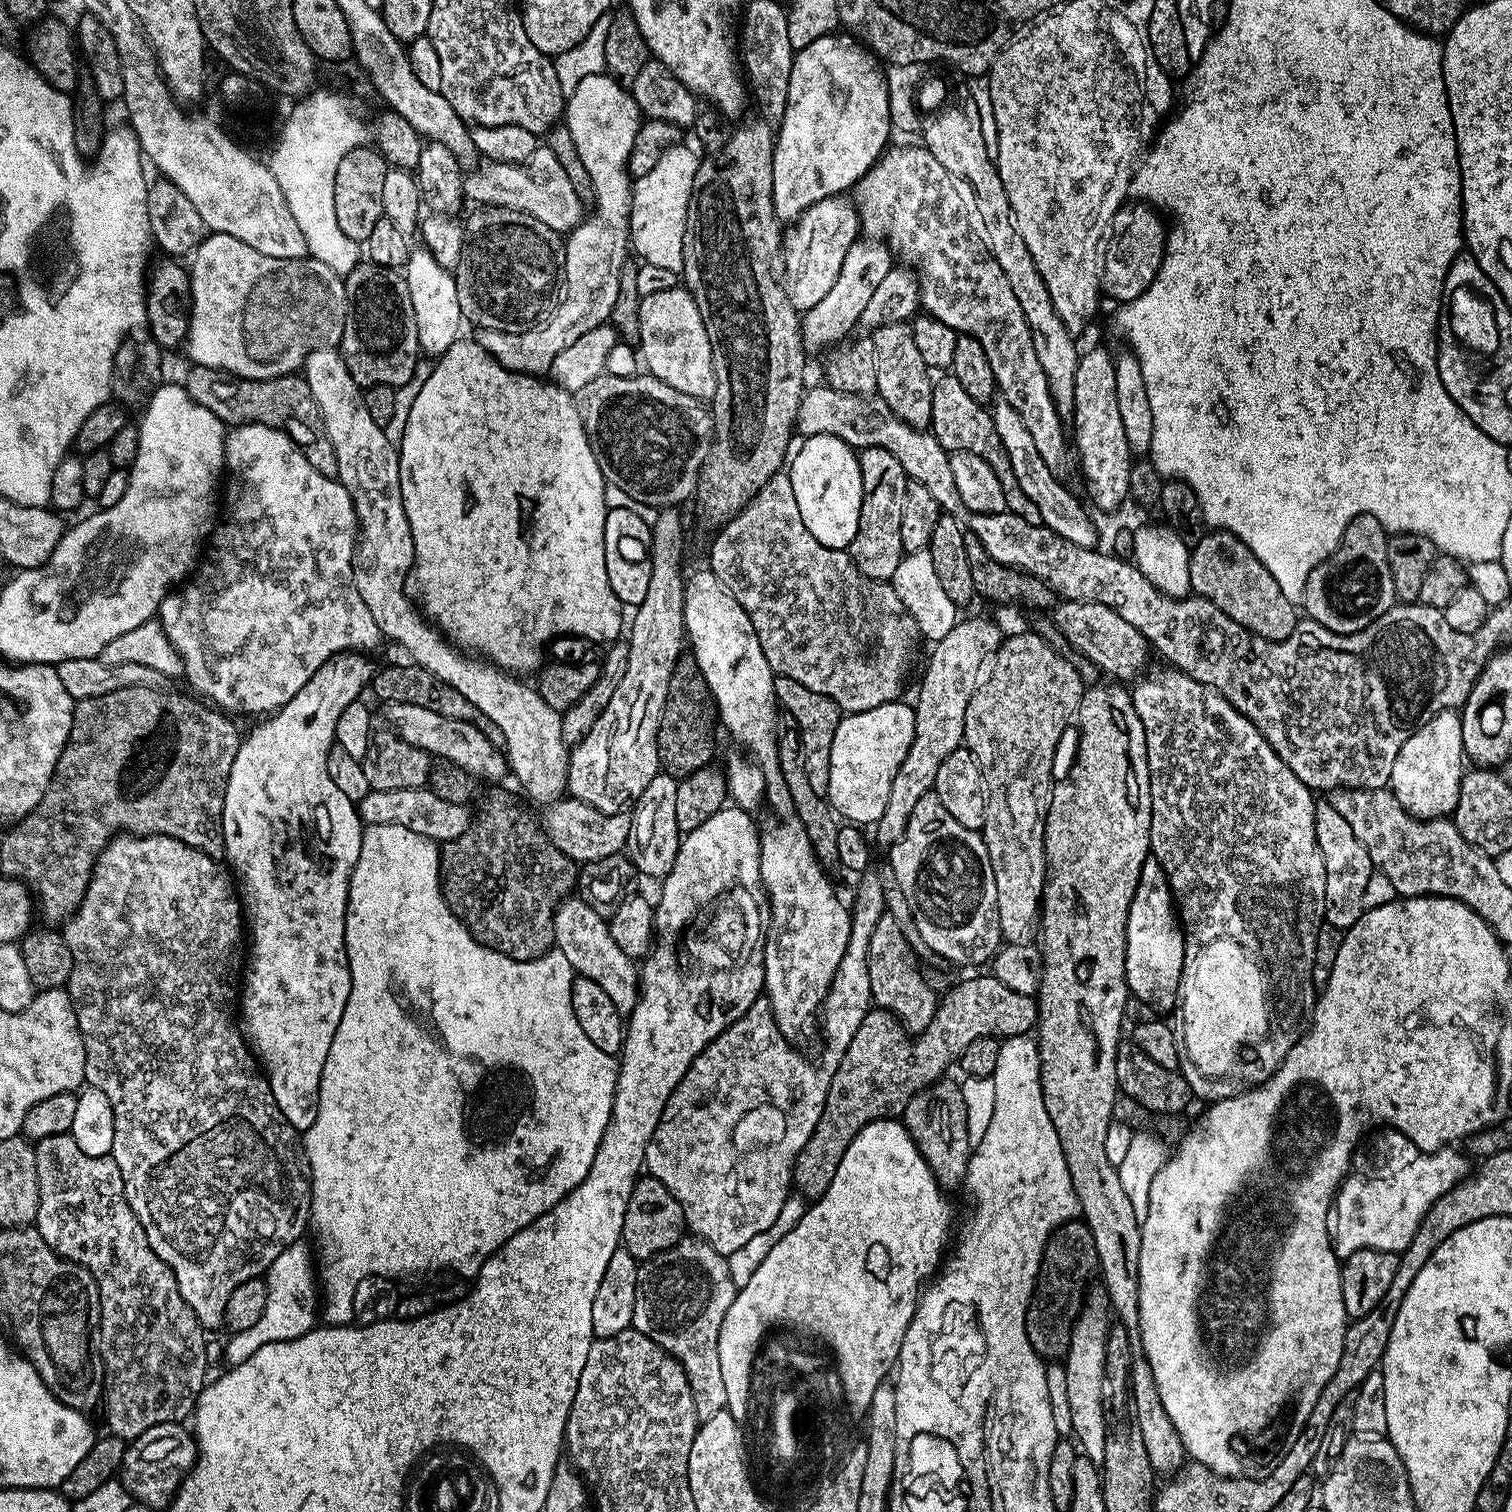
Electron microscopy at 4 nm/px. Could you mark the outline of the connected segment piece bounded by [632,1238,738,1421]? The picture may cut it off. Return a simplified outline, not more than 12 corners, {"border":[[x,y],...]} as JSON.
{"border":[[706,1240],[638,1267],[632,1328],[725,1411],[718,1330],[738,1286]]}

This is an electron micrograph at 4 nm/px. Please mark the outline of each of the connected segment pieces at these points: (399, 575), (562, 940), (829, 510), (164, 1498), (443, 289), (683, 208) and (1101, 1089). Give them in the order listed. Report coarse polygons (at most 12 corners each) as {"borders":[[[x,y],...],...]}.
{"borders":[[[343,355],[302,377],[354,502],[354,586],[385,641],[506,734],[530,799],[568,786],[561,713],[408,597],[400,454]],[[565,898],[552,919],[573,973],[601,986],[621,1014],[638,995],[638,968],[603,916]],[[810,436],[787,469],[818,542],[847,549],[862,514],[857,449]],[[183,1423],[150,1426],[124,1449],[133,1501],[167,1509],[196,1465]],[[423,246],[402,275],[428,358],[461,335],[455,275]],[[679,143],[632,185],[630,248],[679,273],[701,157]],[[1080,698],[1048,797],[1040,1081],[1112,1312],[1140,1342],[1141,1221],[1106,1162],[1146,730]]]}

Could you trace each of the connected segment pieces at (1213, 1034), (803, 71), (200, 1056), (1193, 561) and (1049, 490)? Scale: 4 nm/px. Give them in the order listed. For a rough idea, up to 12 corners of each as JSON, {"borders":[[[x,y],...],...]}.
{"borders":[[[1236,944],[1185,959],[1187,1063],[1224,1076],[1268,1035],[1264,980]],[[855,36],[792,57],[772,145],[776,219],[859,184],[894,132]],[[117,834],[62,928],[128,1205],[205,1330],[312,1181],[242,901]],[[1208,530],[1190,548],[1192,592],[1267,640],[1297,605],[1246,542]],[[991,405],[994,430],[1043,527],[1096,548],[1083,506],[1042,462],[1018,410]]]}

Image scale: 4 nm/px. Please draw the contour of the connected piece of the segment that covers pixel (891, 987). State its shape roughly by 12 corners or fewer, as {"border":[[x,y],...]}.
{"border":[[894,917],[868,947],[872,1003],[909,1033],[930,1026],[938,996],[916,973]]}

